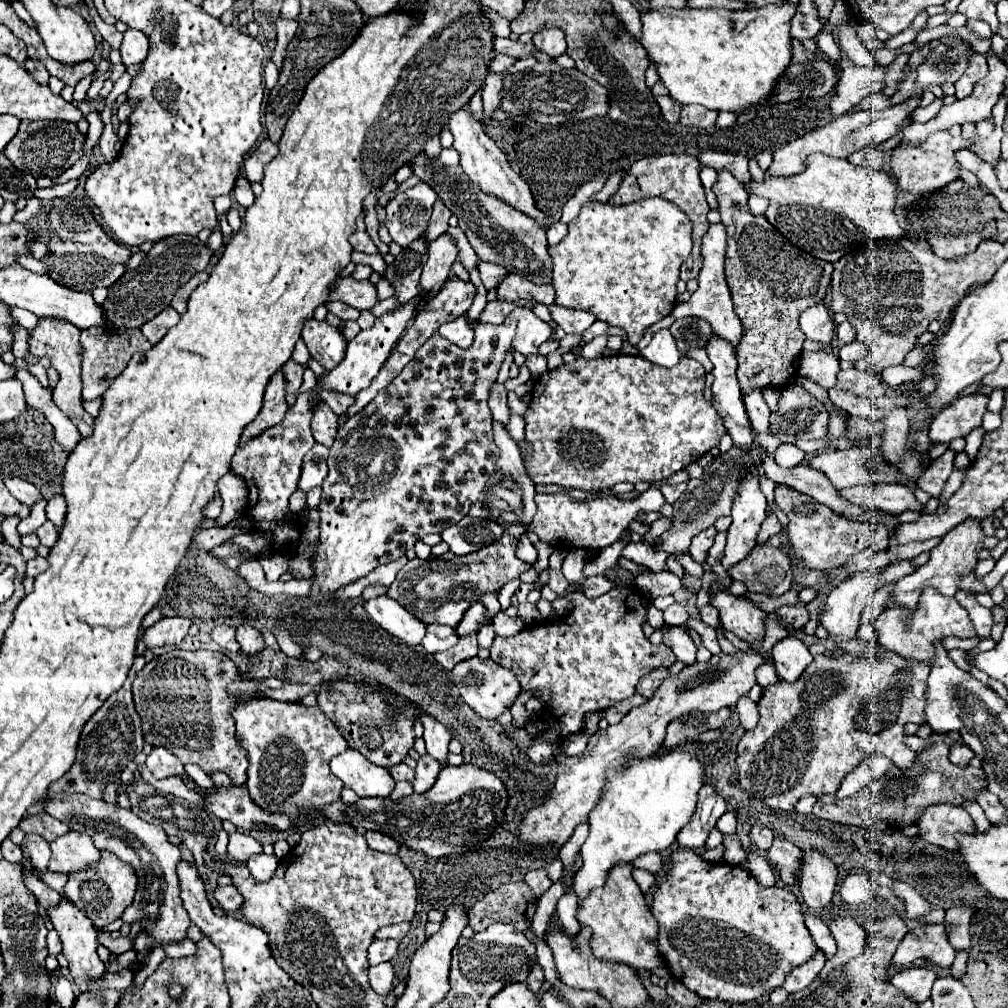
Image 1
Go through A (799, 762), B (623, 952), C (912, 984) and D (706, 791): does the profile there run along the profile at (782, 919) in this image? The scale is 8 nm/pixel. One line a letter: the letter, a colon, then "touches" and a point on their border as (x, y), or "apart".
A: apart
B: touches (656, 935)
C: apart
D: touches (690, 848)

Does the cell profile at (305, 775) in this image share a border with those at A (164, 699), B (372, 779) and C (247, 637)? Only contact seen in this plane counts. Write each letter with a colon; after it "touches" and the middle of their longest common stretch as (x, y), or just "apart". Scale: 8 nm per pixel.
A: touches (239, 741)
B: touches (331, 770)
C: apart

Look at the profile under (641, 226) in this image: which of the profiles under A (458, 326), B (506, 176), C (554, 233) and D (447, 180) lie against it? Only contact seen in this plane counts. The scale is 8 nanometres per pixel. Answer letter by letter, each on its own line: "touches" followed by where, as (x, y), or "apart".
A: apart
B: apart
C: touches (563, 237)
D: touches (551, 264)

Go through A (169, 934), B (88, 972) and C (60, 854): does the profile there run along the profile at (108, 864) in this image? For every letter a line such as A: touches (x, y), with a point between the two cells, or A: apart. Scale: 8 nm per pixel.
A: touches (135, 875)
B: touches (81, 912)
C: touches (86, 866)

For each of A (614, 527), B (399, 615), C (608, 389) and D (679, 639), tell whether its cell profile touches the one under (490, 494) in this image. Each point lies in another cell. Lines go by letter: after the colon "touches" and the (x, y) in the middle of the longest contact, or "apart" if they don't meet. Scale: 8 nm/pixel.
A: touches (534, 513)
B: apart
C: touches (527, 472)
D: apart

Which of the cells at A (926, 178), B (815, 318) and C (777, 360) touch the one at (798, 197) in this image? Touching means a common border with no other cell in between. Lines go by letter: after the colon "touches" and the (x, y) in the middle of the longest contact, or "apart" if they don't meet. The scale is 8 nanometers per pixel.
A: touches (895, 183)
B: apart
C: touches (788, 239)

